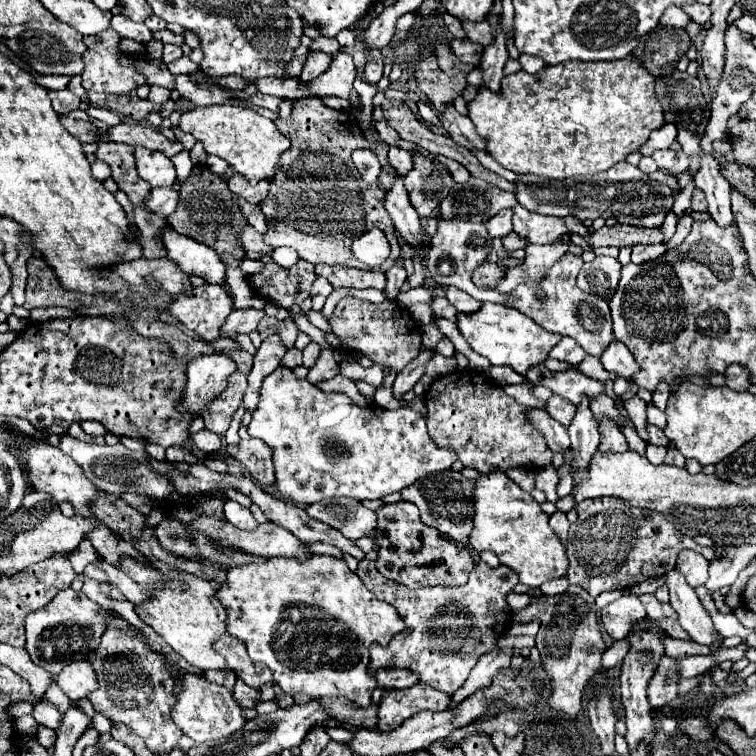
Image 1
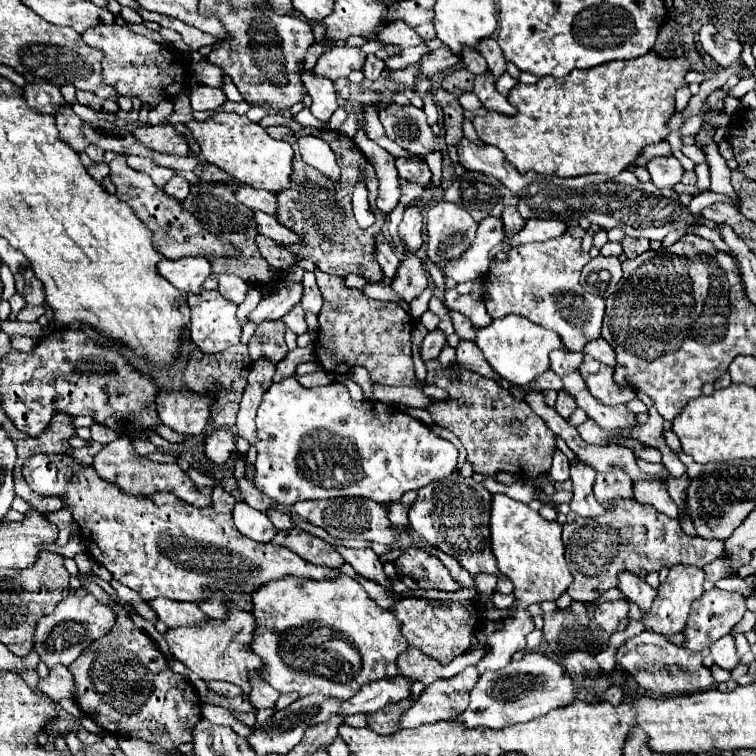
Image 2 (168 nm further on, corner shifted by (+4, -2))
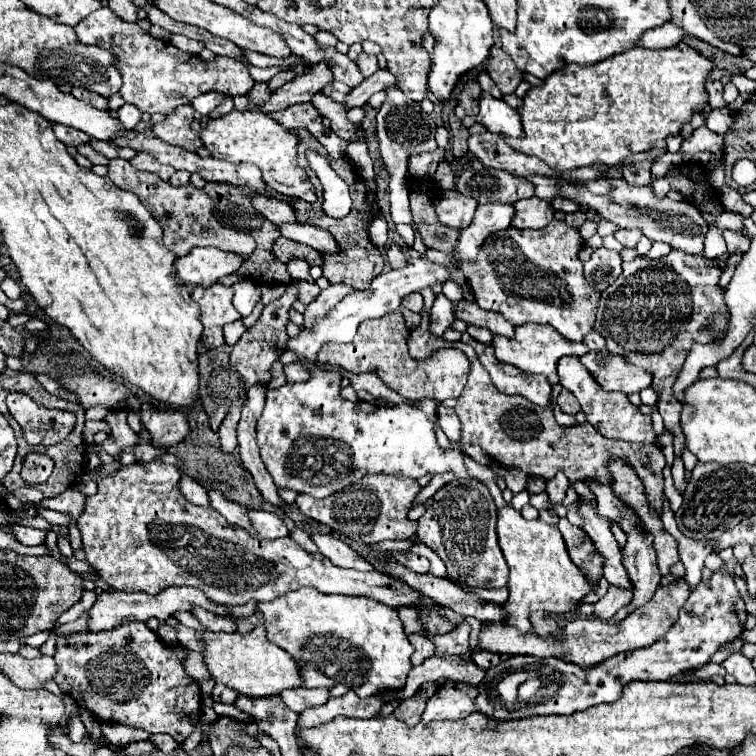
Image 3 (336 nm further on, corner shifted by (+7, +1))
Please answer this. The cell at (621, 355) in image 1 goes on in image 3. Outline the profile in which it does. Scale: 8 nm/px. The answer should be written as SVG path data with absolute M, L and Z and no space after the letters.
M592 330L592 332L588 332L588 334L584 336L584 344L586 344L590 350L602 350L602 348L604 348L604 338L602 338L600 332Z

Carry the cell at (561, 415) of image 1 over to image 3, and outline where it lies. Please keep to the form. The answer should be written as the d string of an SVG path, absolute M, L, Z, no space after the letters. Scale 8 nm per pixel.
M562 388L562 392L560 392L560 396L558 396L558 406L560 406L560 410L566 412L566 414L576 414L576 412L580 412L580 404L578 404L576 396L572 396L572 394L570 394L568 390L564 390L564 388Z

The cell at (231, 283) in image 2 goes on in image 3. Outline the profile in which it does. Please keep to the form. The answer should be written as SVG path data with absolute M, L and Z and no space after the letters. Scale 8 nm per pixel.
M244 280L232 286L234 290L234 306L242 316L250 316L254 306L260 300L260 284L254 280Z

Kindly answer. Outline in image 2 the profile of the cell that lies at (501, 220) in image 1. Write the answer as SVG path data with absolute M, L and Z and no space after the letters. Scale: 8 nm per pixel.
M505 207L501 219L503 219L503 231L505 231L505 235L517 233L525 225L525 219L519 215L517 207Z

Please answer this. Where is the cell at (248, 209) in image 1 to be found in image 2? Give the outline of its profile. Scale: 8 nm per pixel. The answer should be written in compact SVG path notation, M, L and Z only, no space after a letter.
M255 211L255 223L257 223L257 231L261 235L265 235L269 239L275 239L275 241L279 241L283 245L299 241L299 237L293 231L285 229L273 215L267 215L263 211Z

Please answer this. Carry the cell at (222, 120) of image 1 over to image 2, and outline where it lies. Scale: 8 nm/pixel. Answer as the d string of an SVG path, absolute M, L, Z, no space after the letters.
M219 111L205 121L193 119L185 123L185 127L191 131L191 137L199 145L199 157L231 173L239 183L245 183L253 189L267 189L273 193L289 187L293 159L291 145L269 137L267 131L259 123L249 121L247 115Z

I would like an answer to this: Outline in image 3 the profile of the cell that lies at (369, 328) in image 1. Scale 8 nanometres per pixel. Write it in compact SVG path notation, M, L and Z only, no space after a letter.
M392 312L378 320L368 320L366 324L362 324L362 332L356 334L356 340L350 346L326 344L318 354L318 362L340 366L352 374L376 372L388 388L408 400L436 398L438 402L442 402L446 398L458 398L468 382L470 372L466 354L458 348L442 348L440 354L432 354L430 358L418 362L408 354L408 334L410 332L404 324L402 312Z

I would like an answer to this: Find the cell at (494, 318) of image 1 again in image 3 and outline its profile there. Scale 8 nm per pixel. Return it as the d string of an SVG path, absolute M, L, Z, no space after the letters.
M522 324L522 326L516 326L516 334L514 338L506 338L506 336L494 336L494 352L496 352L496 358L500 362L506 362L506 364L512 364L524 372L530 372L530 374L544 374L550 384L558 384L558 372L556 372L556 366L558 366L558 360L562 356L584 356L588 352L586 344L578 342L570 342L570 340L562 340L562 336L558 336L558 332L554 332L554 328L550 328L548 324Z

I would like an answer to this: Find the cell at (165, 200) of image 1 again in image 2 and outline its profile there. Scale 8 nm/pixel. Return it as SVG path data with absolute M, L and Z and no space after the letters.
M173 177L165 187L163 187L165 193L169 193L169 197L181 201L185 199L185 195L189 193L189 183L183 179L183 177Z

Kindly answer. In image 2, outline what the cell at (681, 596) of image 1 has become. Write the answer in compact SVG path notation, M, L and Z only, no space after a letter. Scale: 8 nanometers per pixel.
M725 635L723 639L717 639L709 645L709 653L715 659L717 665L725 667L725 669L733 669L739 663L739 657L735 653L735 643L731 635Z

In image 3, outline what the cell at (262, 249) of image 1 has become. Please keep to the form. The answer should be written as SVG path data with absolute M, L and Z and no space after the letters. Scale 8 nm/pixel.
M280 236L280 238L276 240L276 244L274 244L274 254L276 254L278 260L284 262L284 264L286 264L288 260L292 260L292 258L302 258L302 260L306 260L310 266L314 266L314 264L322 266L322 264L324 264L324 256L322 256L320 252L316 252L314 248L304 246L304 244L300 244L300 242L288 240L288 238L284 238L284 236Z

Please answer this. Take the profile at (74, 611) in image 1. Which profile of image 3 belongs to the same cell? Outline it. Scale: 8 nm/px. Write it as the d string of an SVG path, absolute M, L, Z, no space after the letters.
M168 586L164 588L158 596L150 596L146 592L100 592L96 604L90 608L90 632L100 632L100 630L114 630L126 622L132 622L132 620L140 620L140 622L146 622L150 618L156 618L156 620L168 620L172 614L176 612L190 612L192 606L200 606L212 614L218 614L218 616L250 616L256 612L256 606L258 602L256 600L250 600L248 604L244 606L222 606L222 604L216 604L212 600L208 600L204 596L202 590L198 588L186 588L186 586Z

